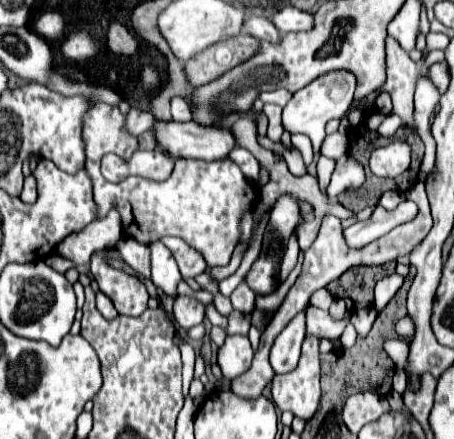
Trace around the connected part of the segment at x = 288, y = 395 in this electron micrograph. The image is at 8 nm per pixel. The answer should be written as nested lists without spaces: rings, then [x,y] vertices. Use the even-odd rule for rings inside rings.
[[[305,338],[299,366],[283,376],[273,378],[273,402],[283,410],[291,410],[295,416],[309,420],[321,398],[319,388],[319,338]]]

